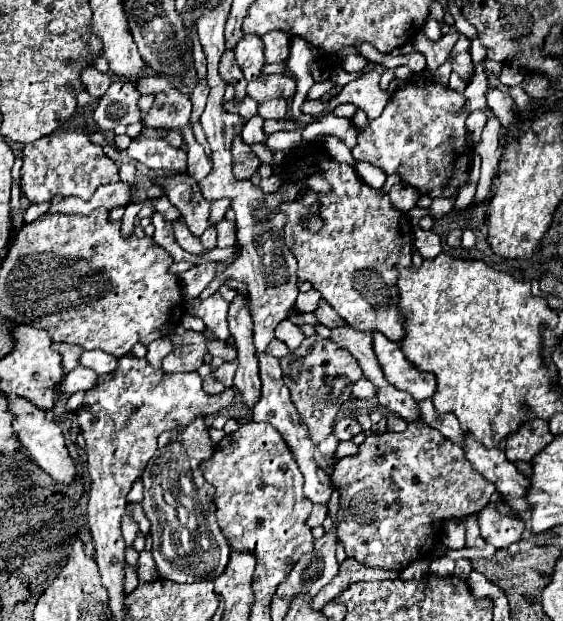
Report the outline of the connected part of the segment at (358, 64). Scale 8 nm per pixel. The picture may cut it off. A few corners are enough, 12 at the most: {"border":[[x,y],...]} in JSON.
{"border":[[359,54],[343,58],[346,72],[359,73],[368,64]]}

